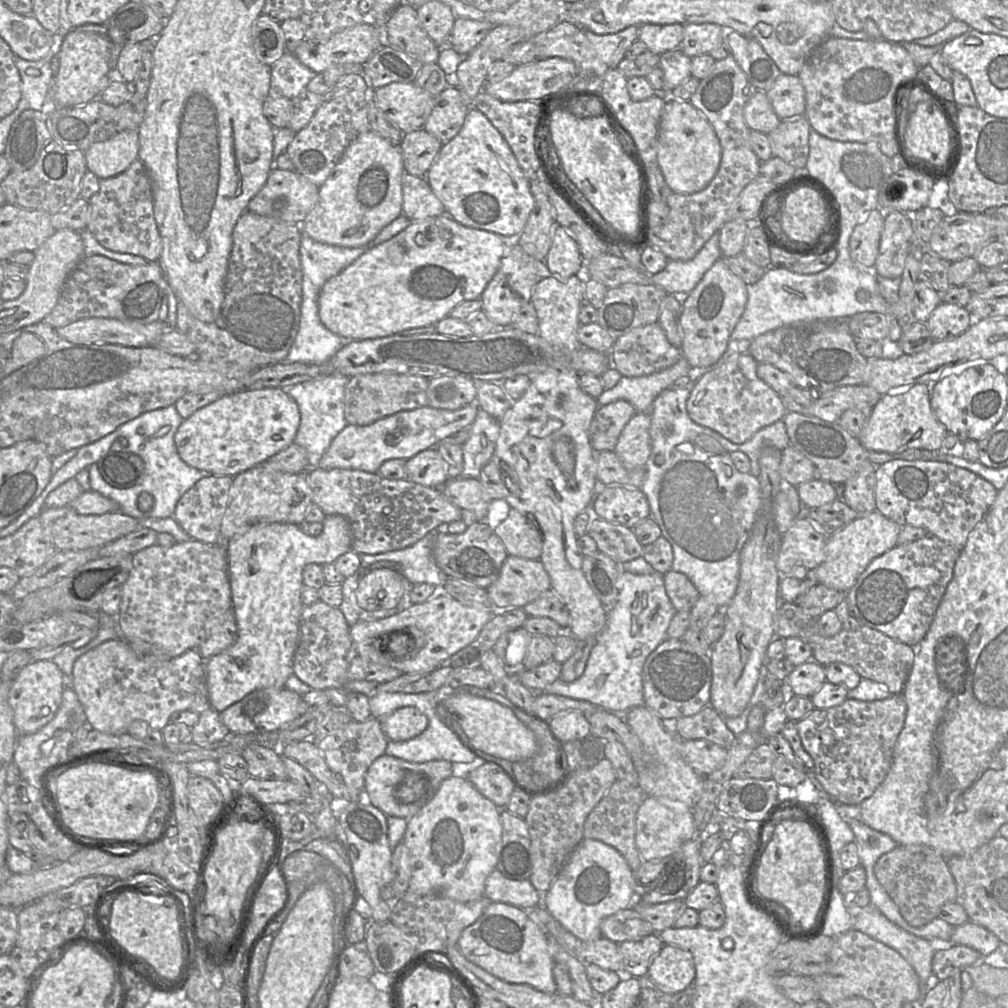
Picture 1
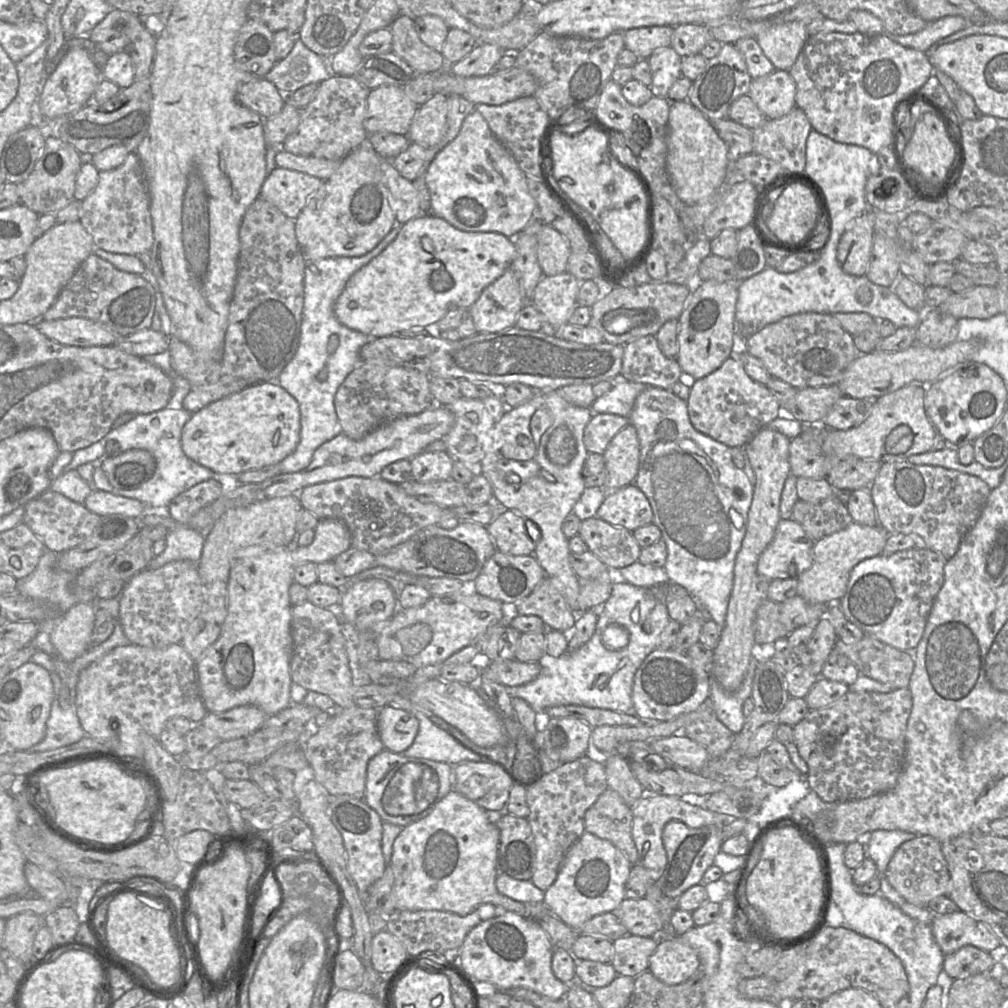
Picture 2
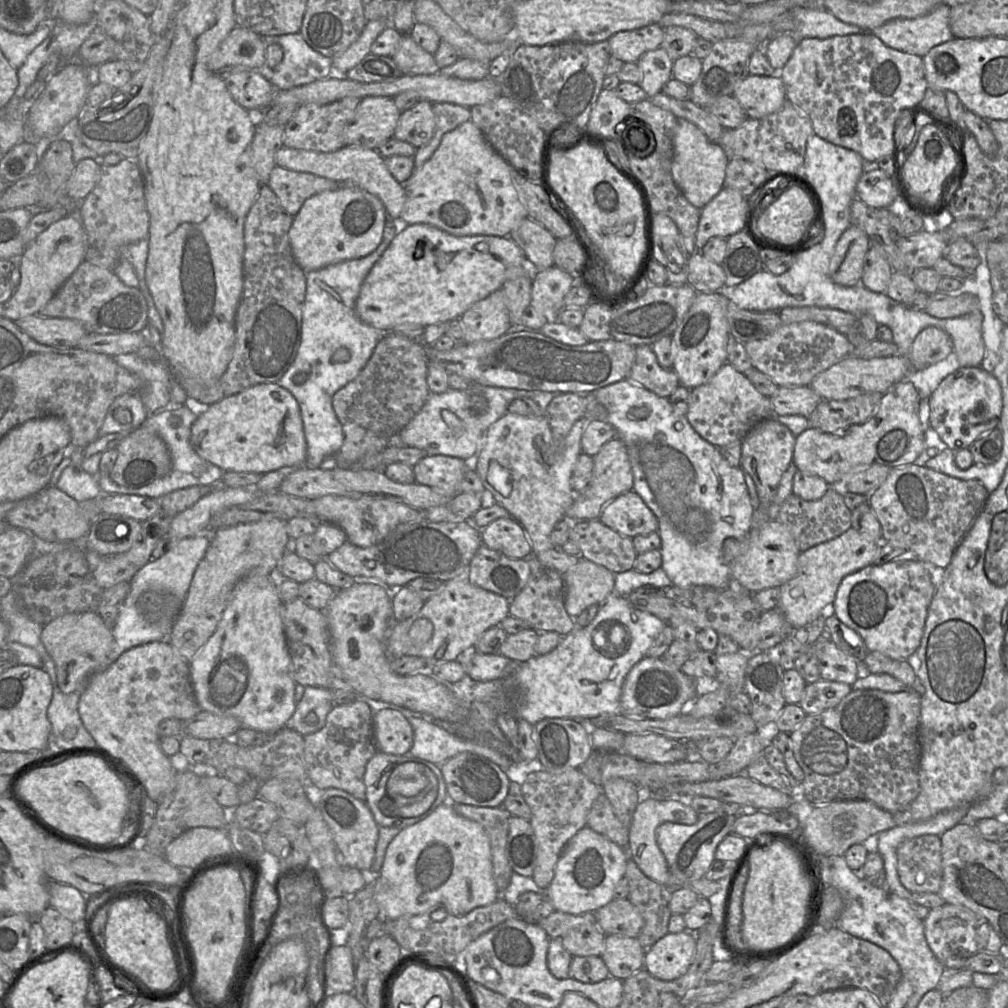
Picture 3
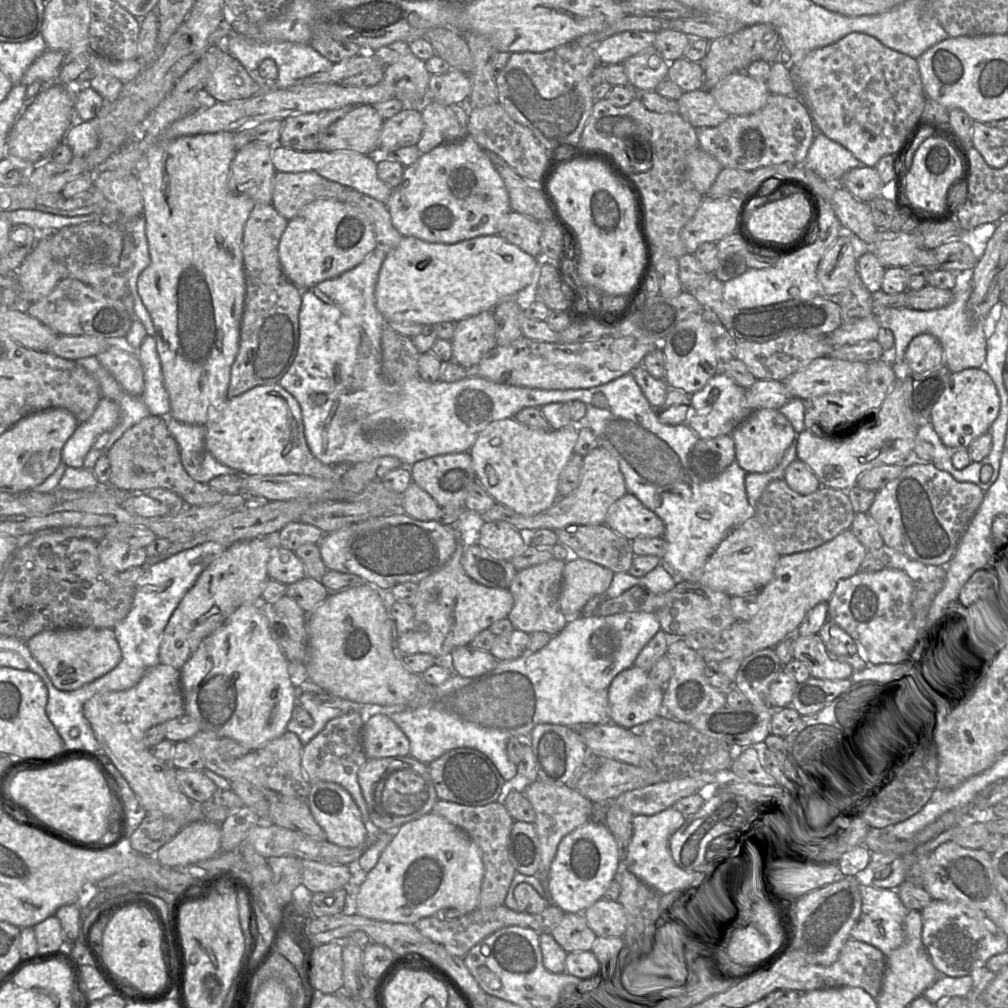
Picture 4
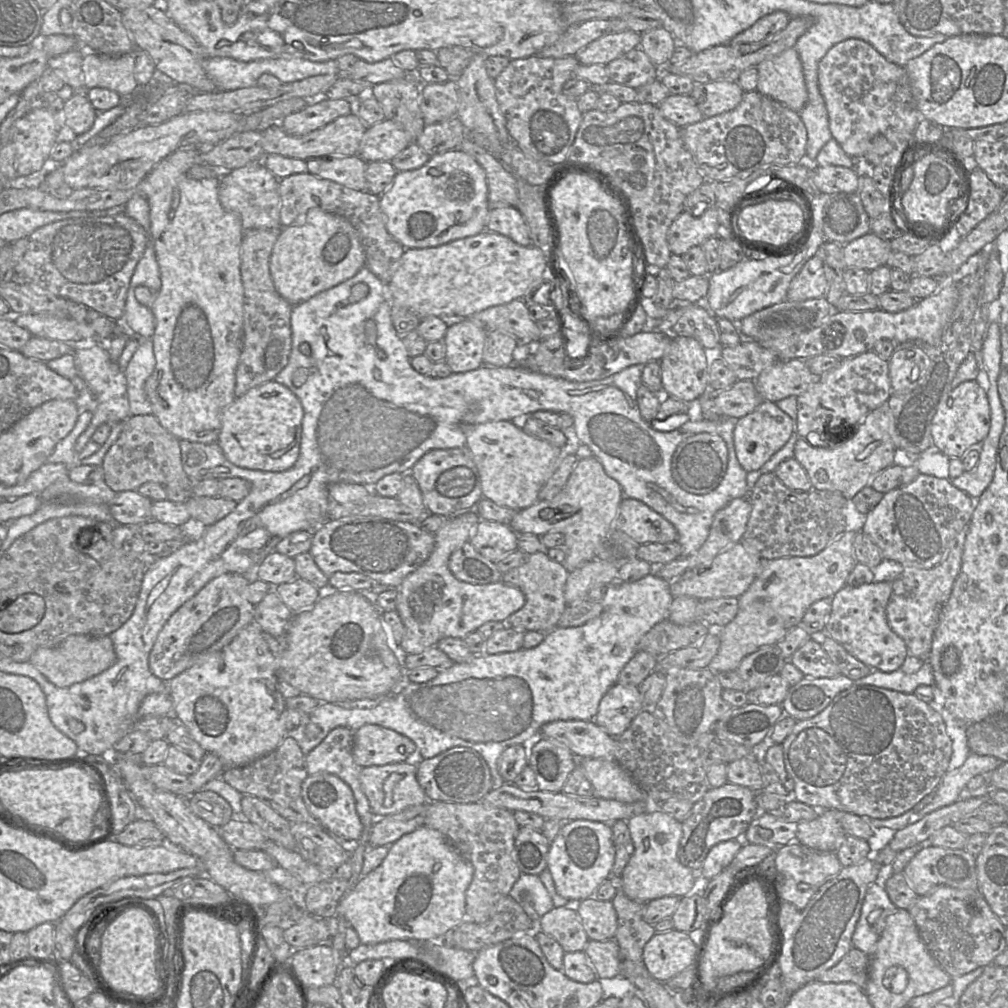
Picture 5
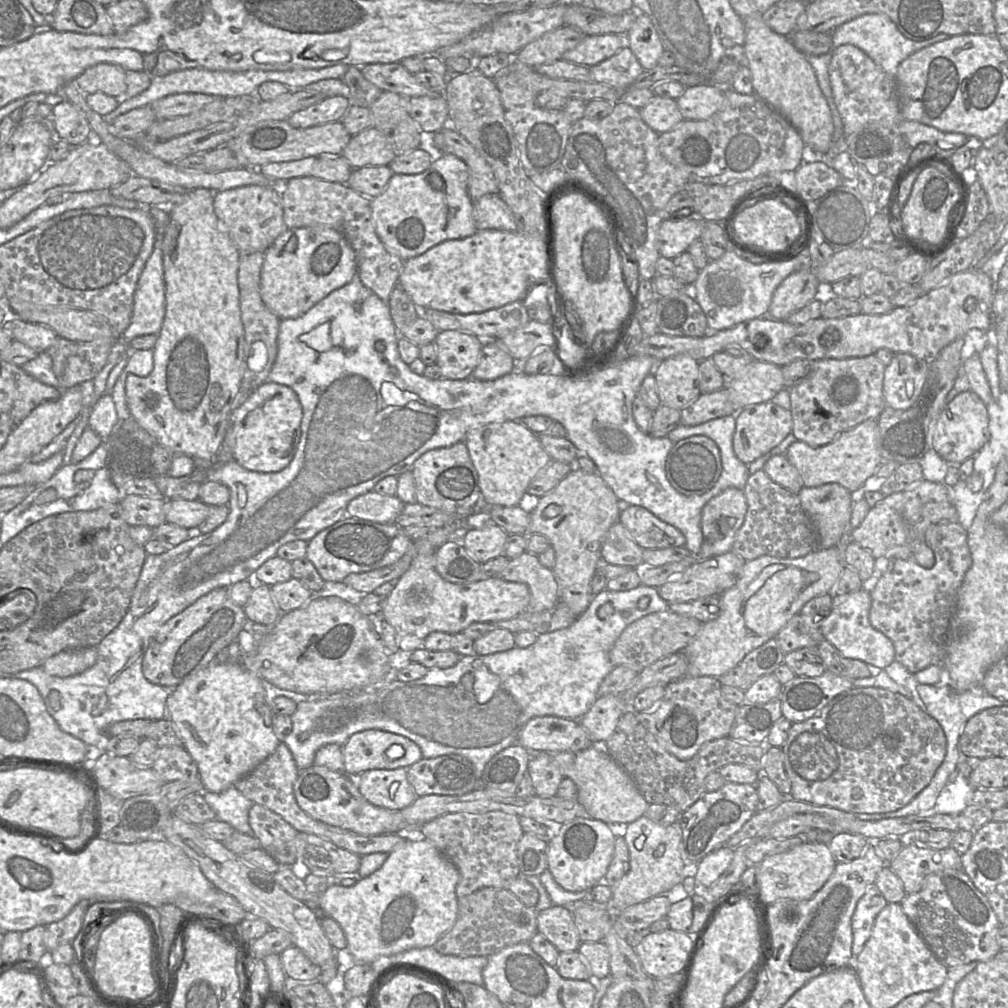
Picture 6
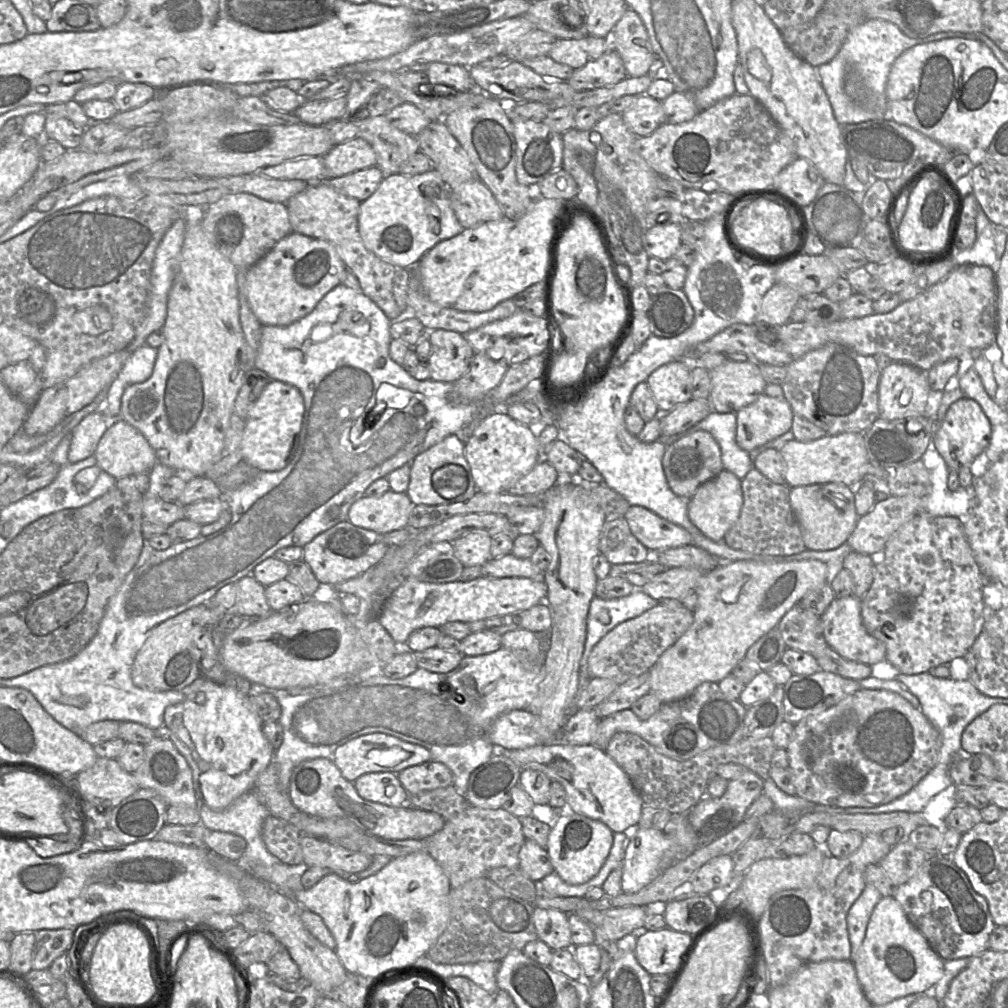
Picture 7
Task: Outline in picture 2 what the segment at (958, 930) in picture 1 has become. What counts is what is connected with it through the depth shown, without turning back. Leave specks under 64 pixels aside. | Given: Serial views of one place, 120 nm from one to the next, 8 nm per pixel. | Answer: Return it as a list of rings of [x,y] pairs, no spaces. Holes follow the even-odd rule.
[[[960,910],[943,915],[934,914],[931,929],[944,955],[954,953],[967,945],[990,952],[1001,944],[984,922]]]

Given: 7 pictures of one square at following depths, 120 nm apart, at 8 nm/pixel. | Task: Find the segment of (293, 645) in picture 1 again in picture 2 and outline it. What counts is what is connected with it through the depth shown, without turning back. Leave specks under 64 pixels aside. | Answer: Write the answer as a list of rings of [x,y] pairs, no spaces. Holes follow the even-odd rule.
[[[320,519],[314,531],[314,541],[309,546],[277,547],[258,555],[235,558],[232,562],[228,581],[228,613],[221,635],[196,661],[200,693],[208,712],[224,712],[238,706],[253,705],[267,716],[272,716],[290,705],[293,683],[290,665],[294,642],[291,628],[293,605],[289,588],[295,582],[295,569],[307,562],[316,565],[332,562],[352,547],[351,533],[341,520]]]

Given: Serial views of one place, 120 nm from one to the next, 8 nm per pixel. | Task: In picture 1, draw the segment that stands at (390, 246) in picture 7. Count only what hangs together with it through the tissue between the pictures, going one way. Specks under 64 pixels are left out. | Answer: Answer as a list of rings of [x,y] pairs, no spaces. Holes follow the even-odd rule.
[[[471,107],[458,134],[443,144],[426,175],[446,214],[468,227],[504,236],[521,234],[535,206],[529,179],[489,119]]]

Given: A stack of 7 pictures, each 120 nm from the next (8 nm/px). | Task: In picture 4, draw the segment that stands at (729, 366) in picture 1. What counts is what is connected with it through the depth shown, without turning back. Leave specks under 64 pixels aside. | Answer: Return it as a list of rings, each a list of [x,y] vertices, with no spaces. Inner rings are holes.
[[[716,373],[699,391],[690,395],[690,415],[686,425],[699,439],[712,439],[721,435],[731,435],[754,410],[748,407],[743,387],[724,373]]]

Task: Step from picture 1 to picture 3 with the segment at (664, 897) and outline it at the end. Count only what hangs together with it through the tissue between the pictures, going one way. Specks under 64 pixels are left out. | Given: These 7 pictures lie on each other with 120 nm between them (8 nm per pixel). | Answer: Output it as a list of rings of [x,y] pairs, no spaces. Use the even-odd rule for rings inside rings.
[[[724,804],[717,811],[700,816],[697,823],[683,825],[672,822],[661,824],[656,830],[657,844],[673,876],[673,888],[689,885],[704,877],[715,861],[715,851],[719,843],[732,833],[736,818],[743,814],[743,808],[737,804]]]

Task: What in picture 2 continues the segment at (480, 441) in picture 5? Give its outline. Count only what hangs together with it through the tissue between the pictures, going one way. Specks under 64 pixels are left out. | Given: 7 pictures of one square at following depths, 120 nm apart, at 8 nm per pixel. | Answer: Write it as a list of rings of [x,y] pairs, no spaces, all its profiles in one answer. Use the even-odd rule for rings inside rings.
[[[533,391],[534,397],[529,401],[505,410],[494,427],[492,445],[476,471],[490,482],[493,496],[504,507],[537,524],[542,537],[533,555],[571,610],[580,614],[577,599],[581,580],[571,568],[569,539],[562,532],[562,523],[586,488],[582,470],[589,452],[583,434],[594,413],[590,408],[571,405],[557,391]],[[561,425],[569,429],[577,446],[576,456],[566,466],[553,464],[546,454],[551,433]]]

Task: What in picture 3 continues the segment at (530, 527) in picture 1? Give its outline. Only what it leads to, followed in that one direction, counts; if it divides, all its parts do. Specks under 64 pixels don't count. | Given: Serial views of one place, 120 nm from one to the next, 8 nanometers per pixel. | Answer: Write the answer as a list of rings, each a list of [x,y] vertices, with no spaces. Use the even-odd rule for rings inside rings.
[[[499,518],[481,530],[482,545],[512,559],[532,556],[532,545],[523,526],[514,518]]]

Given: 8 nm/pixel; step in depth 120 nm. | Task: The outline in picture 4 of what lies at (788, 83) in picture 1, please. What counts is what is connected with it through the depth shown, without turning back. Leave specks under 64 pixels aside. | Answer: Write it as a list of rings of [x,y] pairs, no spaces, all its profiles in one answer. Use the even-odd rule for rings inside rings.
[[[745,71],[726,76],[709,91],[717,105],[729,116],[759,111],[771,94],[765,81],[756,80]]]

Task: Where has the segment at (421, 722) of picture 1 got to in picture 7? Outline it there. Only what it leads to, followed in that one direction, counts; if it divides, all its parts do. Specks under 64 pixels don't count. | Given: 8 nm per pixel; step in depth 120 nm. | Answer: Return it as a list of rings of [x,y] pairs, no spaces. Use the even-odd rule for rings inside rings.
[[[383,733],[366,734],[350,740],[339,746],[332,756],[332,761],[340,770],[342,776],[352,783],[366,773],[392,772],[398,774],[405,768],[430,760],[431,754],[425,747]]]

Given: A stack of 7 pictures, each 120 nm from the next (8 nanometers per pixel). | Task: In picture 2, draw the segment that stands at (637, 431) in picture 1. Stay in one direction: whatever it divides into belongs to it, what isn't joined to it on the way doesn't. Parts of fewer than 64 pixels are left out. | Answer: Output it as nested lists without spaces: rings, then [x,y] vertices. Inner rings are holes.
[[[628,424],[610,441],[603,453],[606,496],[619,488],[633,484],[639,469],[640,444],[636,428]]]

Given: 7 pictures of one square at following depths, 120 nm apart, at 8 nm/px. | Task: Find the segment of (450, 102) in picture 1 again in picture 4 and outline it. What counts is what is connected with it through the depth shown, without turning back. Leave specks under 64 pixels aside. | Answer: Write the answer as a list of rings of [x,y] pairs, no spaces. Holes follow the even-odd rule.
[[[402,109],[383,123],[379,136],[379,149],[383,152],[413,146],[420,140],[424,123],[422,113],[415,109]]]

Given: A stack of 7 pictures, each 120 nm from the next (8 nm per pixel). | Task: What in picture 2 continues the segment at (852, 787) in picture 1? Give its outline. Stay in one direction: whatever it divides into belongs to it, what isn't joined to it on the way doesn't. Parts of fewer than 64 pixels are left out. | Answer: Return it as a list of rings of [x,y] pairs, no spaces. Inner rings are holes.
[[[909,688],[894,689],[889,693],[848,691],[833,704],[810,710],[793,727],[798,752],[808,765],[806,780],[823,801],[840,803],[865,799],[893,789],[904,768],[905,735],[912,710]]]

